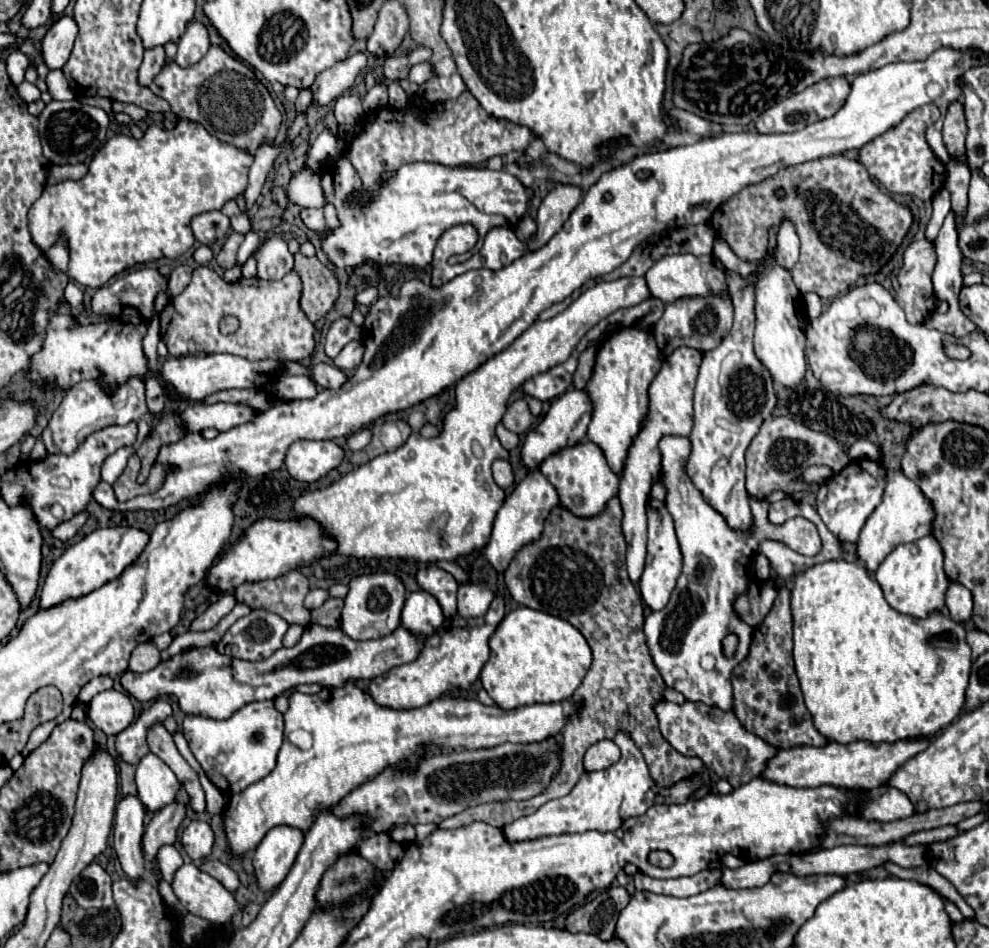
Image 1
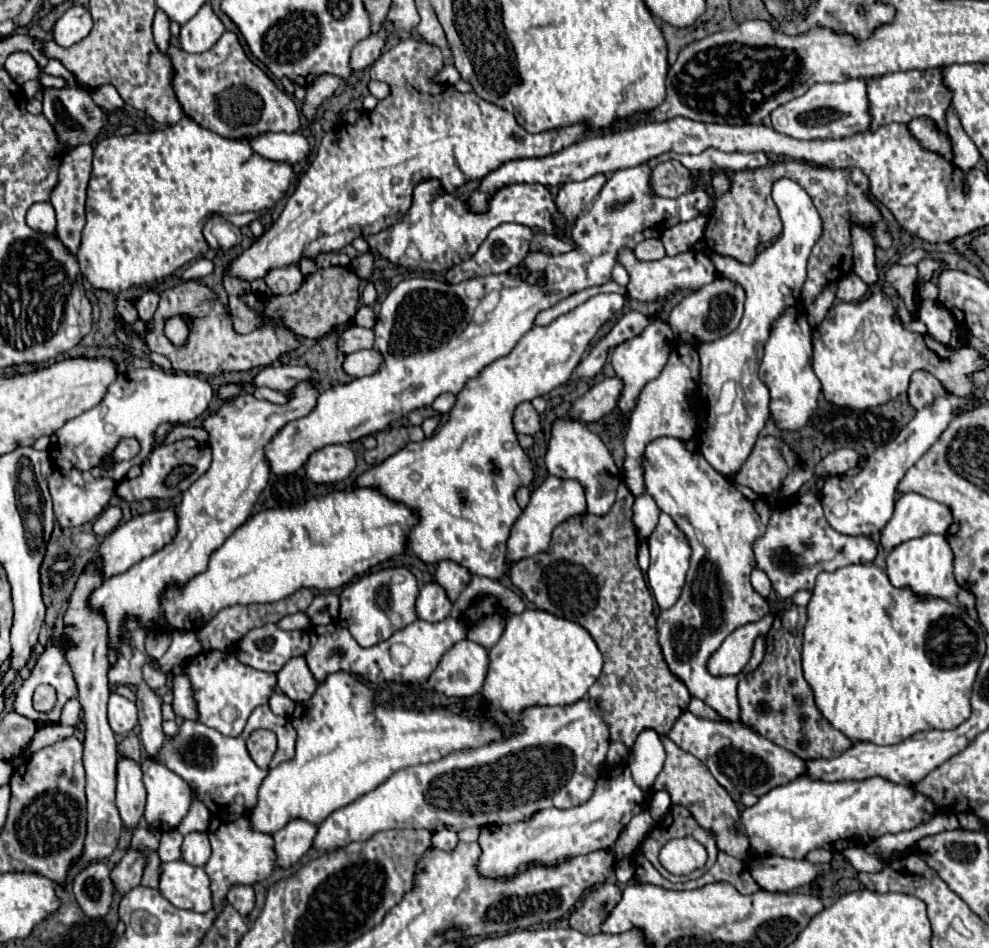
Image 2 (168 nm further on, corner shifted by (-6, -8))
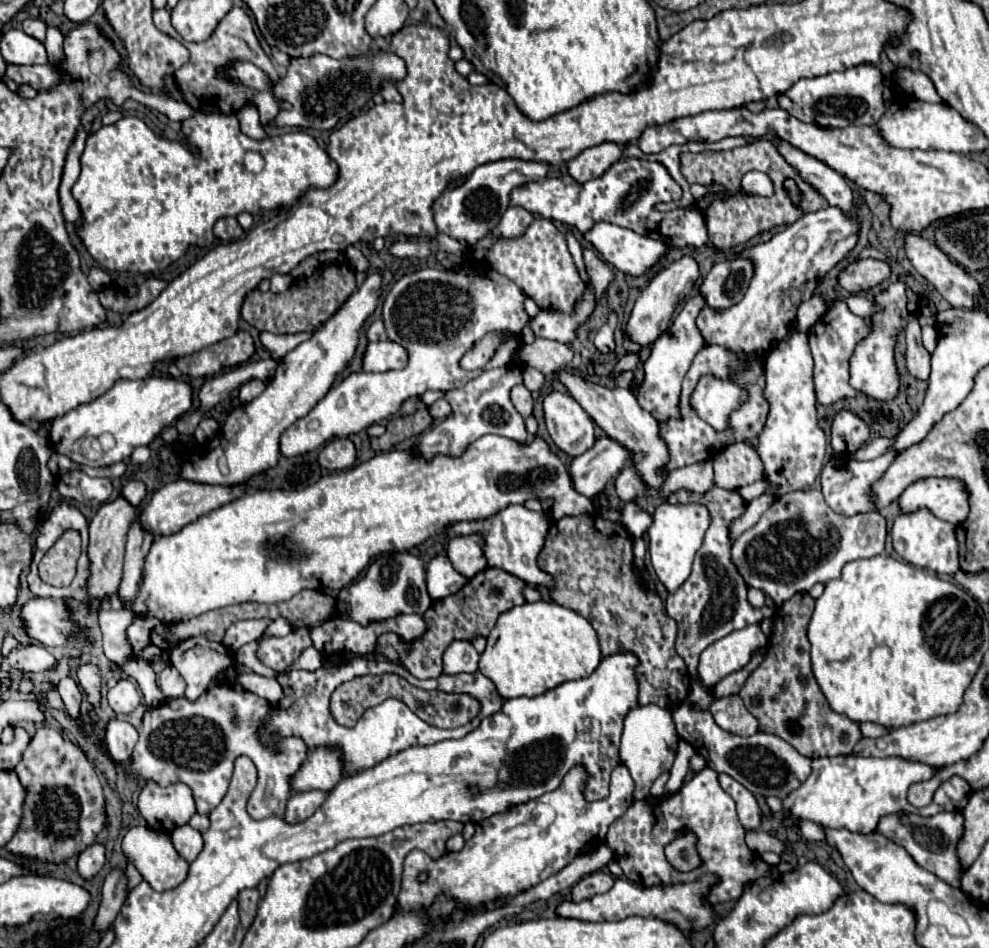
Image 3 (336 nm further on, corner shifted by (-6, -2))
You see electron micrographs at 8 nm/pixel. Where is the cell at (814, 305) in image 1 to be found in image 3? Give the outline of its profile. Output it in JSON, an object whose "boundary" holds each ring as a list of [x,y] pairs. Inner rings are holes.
{"boundary":[[[813,294],[807,302],[803,302],[797,310],[797,318],[795,318],[795,326],[803,332],[809,332],[809,328],[825,314],[827,310],[827,302],[823,296]]]}

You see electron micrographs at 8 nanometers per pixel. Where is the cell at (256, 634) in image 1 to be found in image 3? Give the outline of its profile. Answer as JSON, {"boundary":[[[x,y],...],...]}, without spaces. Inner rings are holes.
{"boundary":[[[295,628],[291,634],[283,636],[283,638],[279,638],[279,636],[259,638],[257,658],[273,670],[285,670],[309,646],[311,646],[309,630],[307,628]]]}

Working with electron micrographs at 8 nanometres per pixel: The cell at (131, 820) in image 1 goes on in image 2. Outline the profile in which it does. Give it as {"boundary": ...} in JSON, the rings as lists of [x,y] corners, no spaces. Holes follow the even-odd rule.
{"boundary":[[[119,756],[117,760],[117,808],[127,828],[137,826],[143,818],[145,804],[145,786],[143,772],[137,762],[131,758]]]}

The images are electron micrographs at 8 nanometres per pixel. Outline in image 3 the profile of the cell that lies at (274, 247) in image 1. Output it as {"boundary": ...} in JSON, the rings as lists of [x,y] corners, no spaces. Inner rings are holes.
{"boundary":[[[273,274],[271,276],[271,292],[285,292],[291,286],[293,278],[289,274]]]}

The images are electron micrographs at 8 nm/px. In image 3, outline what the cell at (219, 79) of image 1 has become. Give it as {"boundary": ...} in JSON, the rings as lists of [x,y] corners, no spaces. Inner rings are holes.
{"boundary":[[[231,8],[229,14],[219,22],[217,30],[211,34],[209,40],[205,42],[199,42],[199,44],[193,44],[193,42],[185,42],[177,32],[175,28],[171,26],[171,14],[169,10],[157,10],[153,12],[153,22],[157,26],[157,30],[161,30],[163,34],[179,40],[189,52],[191,52],[191,58],[187,64],[183,64],[177,72],[175,72],[175,86],[179,88],[179,92],[183,94],[183,100],[197,112],[223,112],[223,114],[237,114],[243,106],[247,104],[253,104],[257,110],[259,110],[259,116],[261,116],[261,124],[263,126],[269,126],[275,116],[281,112],[281,110],[291,110],[293,106],[289,102],[279,102],[273,94],[273,84],[279,80],[279,74],[273,66],[273,62],[265,56],[265,52],[261,50],[259,42],[257,42],[257,36],[253,32],[253,24],[251,24],[251,18],[249,14],[243,10],[243,8]],[[235,62],[253,62],[255,66],[259,66],[267,78],[271,80],[271,86],[267,90],[253,90],[249,86],[243,86],[235,80],[227,80],[227,78],[221,78],[221,70],[233,66]]]}

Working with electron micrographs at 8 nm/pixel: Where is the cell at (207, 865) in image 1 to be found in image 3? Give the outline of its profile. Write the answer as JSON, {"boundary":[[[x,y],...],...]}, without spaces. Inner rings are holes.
{"boundary":[[[249,888],[249,890],[241,890],[239,896],[237,896],[237,902],[239,902],[239,916],[241,916],[241,922],[243,926],[251,926],[253,918],[255,918],[255,912],[257,912],[257,904],[259,904],[259,892],[255,888]]]}

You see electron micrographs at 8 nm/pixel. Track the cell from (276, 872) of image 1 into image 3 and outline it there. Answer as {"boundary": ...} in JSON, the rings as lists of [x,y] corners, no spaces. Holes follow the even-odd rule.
{"boundary":[[[311,790],[311,792],[303,792],[303,794],[291,794],[291,798],[287,800],[287,808],[285,808],[285,816],[283,820],[289,824],[299,824],[303,820],[307,820],[327,798],[325,792],[321,790]]]}

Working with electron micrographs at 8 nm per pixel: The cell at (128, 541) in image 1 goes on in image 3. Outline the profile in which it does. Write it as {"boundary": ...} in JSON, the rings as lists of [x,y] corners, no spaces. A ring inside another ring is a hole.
{"boundary":[[[175,480],[167,486],[163,486],[161,490],[157,490],[151,500],[137,510],[137,522],[141,524],[141,528],[145,532],[151,532],[155,538],[157,536],[171,536],[175,532],[179,532],[183,526],[195,522],[199,516],[205,516],[213,510],[217,510],[223,504],[229,504],[231,500],[239,498],[243,492],[247,490],[247,486],[235,486],[235,488],[223,488],[223,486],[203,486],[203,484],[195,484],[195,482],[187,482],[187,480]]]}

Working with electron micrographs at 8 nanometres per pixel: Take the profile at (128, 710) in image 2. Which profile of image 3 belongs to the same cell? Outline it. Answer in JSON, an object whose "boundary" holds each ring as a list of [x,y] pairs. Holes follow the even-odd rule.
{"boundary":[[[119,680],[117,686],[107,692],[107,702],[117,716],[127,716],[141,704],[141,698],[137,686],[131,680]]]}

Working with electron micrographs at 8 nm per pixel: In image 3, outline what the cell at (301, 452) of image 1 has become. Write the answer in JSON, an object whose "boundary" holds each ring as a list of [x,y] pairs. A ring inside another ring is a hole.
{"boundary":[[[335,438],[321,448],[317,462],[325,470],[351,468],[355,464],[355,446],[349,438]]]}

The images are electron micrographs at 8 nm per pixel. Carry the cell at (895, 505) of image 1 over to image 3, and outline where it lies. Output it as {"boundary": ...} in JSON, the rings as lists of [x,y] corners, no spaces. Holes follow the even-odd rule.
{"boundary":[[[927,478],[911,484],[899,496],[899,512],[913,514],[921,508],[927,508],[939,520],[961,524],[969,514],[965,486],[947,478]]]}

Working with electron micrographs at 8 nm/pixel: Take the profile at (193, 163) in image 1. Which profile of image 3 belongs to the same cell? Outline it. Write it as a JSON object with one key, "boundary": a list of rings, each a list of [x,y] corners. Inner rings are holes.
{"boundary":[[[201,114],[181,122],[181,132],[187,144],[153,134],[139,118],[121,118],[111,126],[103,126],[87,138],[81,156],[81,172],[72,188],[72,195],[79,202],[83,221],[77,234],[85,242],[87,252],[95,262],[109,272],[155,272],[165,270],[179,260],[189,244],[207,248],[213,244],[211,228],[221,216],[239,216],[241,212],[257,214],[261,210],[289,208],[311,186],[327,188],[337,178],[337,166],[327,152],[317,146],[315,138],[305,132],[283,134],[267,140],[251,140],[239,130],[235,114]],[[255,150],[263,156],[265,168],[253,174],[245,168],[243,156]]]}

